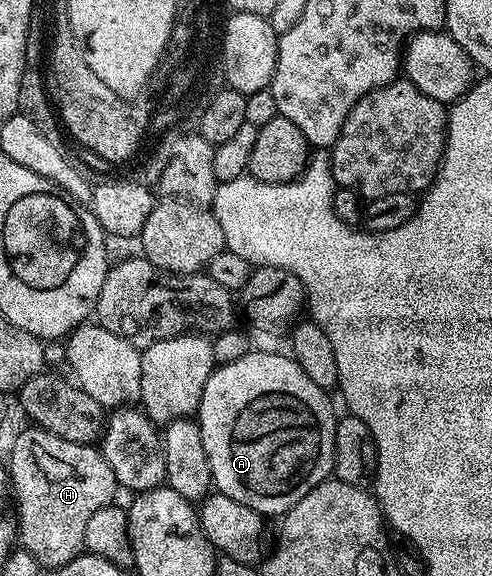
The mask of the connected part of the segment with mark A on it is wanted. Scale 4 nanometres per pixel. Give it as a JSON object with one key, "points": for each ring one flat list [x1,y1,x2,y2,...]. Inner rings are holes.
{"points":[[251,351,244,355,244,359,236,359,236,363,220,365,211,373,208,383,204,383,202,398,198,404,196,420,200,427,200,435,204,439,204,451,208,455,208,467,210,468,210,480,216,486,217,492,226,493,228,499,242,501,244,507,252,507,263,515,275,513,281,514,283,511,293,507,308,491,312,491,314,485,320,484,323,479,329,478,332,473,332,454,334,451,334,426,335,422,330,421,330,401,327,390,316,387,293,356,285,355,281,357,278,353,258,353]]}

